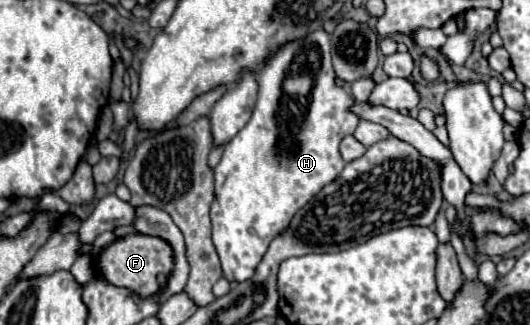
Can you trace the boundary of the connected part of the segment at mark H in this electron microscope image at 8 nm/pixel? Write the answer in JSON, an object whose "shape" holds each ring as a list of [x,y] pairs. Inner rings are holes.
{"shape":[[[318,29],[310,33],[304,39],[292,41],[286,47],[282,47],[276,55],[268,59],[268,63],[258,71],[258,99],[252,111],[252,117],[244,129],[238,131],[238,135],[224,147],[224,155],[214,169],[214,203],[210,207],[212,217],[212,241],[218,251],[222,273],[230,283],[242,283],[254,277],[262,257],[266,255],[266,249],[286,225],[290,225],[290,217],[304,207],[308,201],[312,201],[324,185],[334,181],[334,177],[344,169],[344,161],[338,153],[338,145],[346,135],[352,135],[360,117],[352,111],[354,97],[348,89],[342,89],[336,85],[336,75],[332,69],[332,57],[330,57],[330,37],[324,29]],[[308,69],[312,73],[312,91],[310,91],[310,105],[308,113],[302,121],[302,125],[296,125],[294,119],[278,121],[278,109],[280,109],[280,97],[284,95],[282,83],[286,75],[292,71],[304,71]]]}

